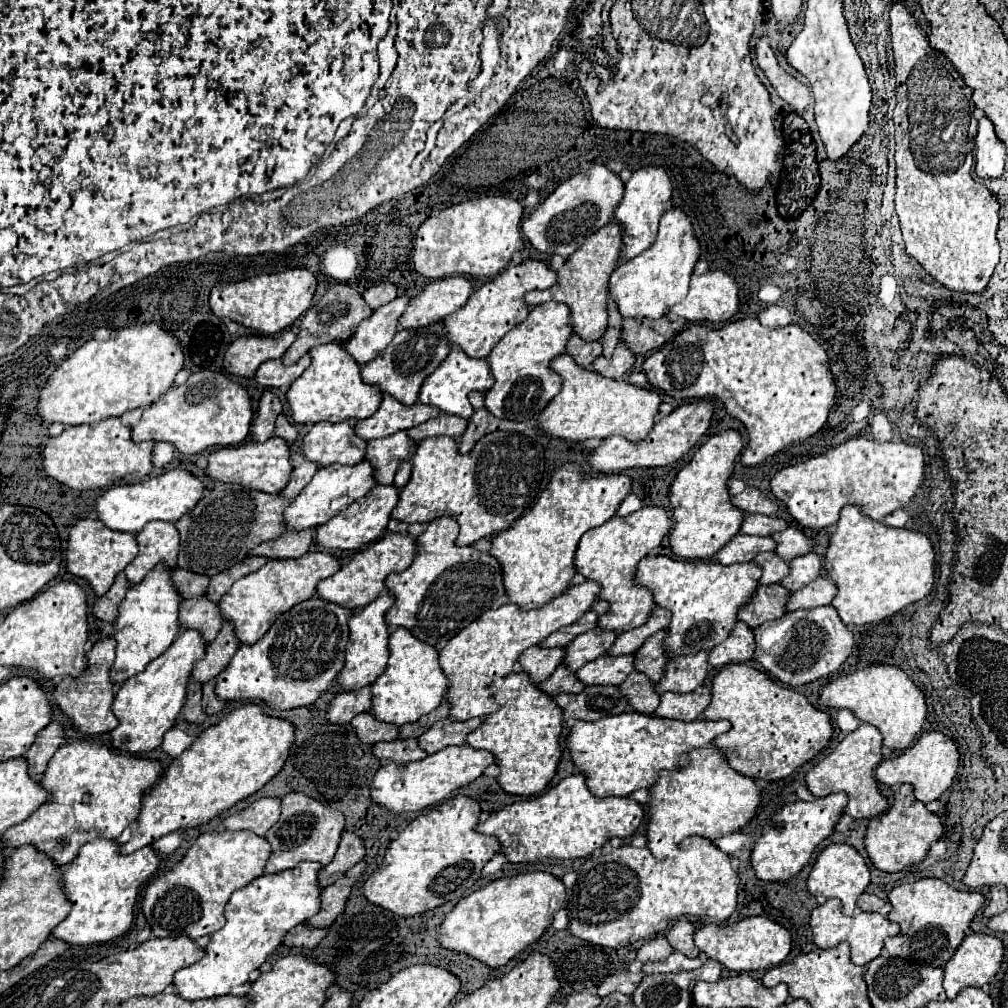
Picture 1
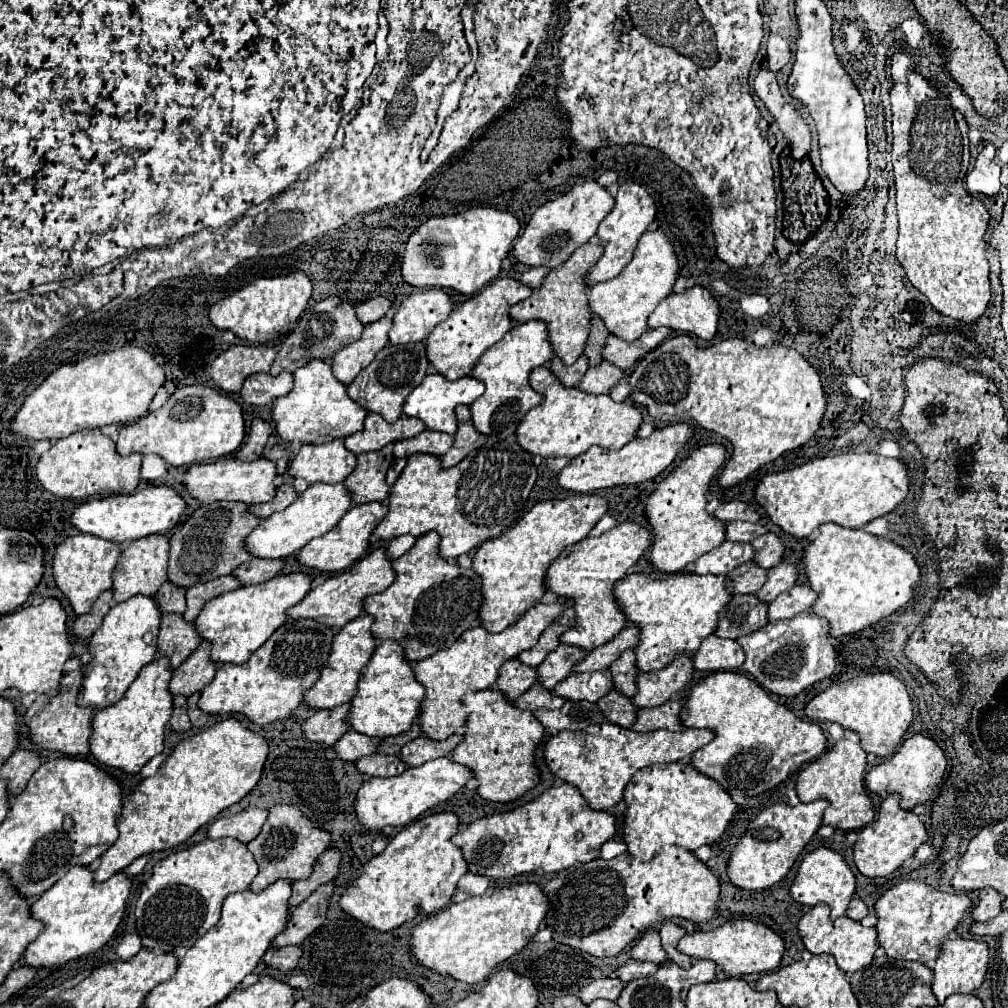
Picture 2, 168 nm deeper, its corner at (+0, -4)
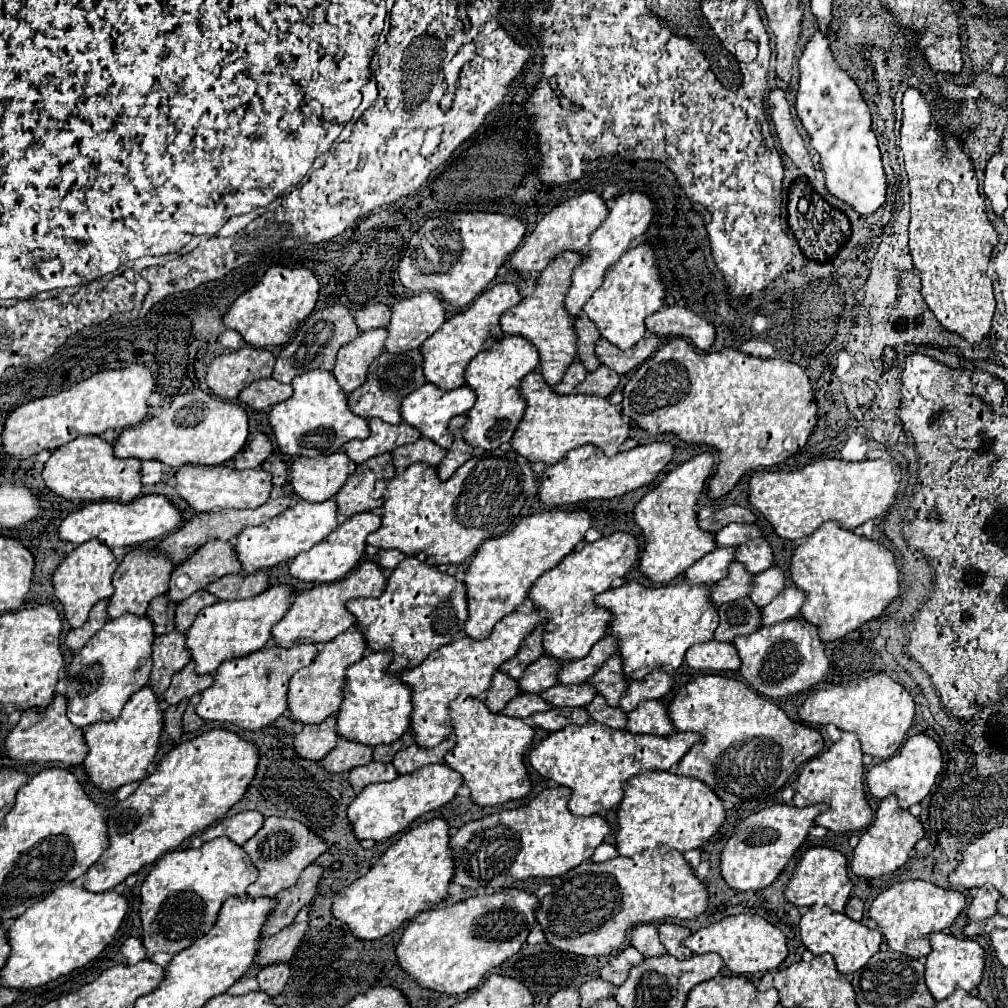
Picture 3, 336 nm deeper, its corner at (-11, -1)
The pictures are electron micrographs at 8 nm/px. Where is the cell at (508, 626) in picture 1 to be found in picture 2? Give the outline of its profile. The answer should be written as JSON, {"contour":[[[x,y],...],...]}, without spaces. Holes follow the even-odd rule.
{"contour":[[[566,599],[564,603],[550,603],[550,605],[538,603],[538,605],[530,607],[514,625],[506,627],[500,633],[490,633],[484,627],[468,629],[466,635],[462,635],[450,649],[438,651],[438,653],[430,655],[428,659],[418,661],[414,667],[414,673],[416,673],[418,681],[426,687],[426,699],[424,699],[422,711],[420,711],[422,735],[442,741],[454,733],[462,733],[464,723],[466,723],[462,695],[470,693],[470,691],[480,691],[480,689],[492,687],[498,681],[502,663],[520,655],[522,651],[534,647],[534,643],[538,643],[538,635],[542,635],[542,631],[548,627],[548,623],[554,623],[554,619],[558,619],[558,615],[566,607],[574,607],[574,601]]]}

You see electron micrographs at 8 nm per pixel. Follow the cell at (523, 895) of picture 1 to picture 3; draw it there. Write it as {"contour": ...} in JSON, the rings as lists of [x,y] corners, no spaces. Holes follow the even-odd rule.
{"contour":[[[523,890],[471,896],[445,908],[415,916],[395,948],[397,962],[421,988],[443,994],[463,994],[479,986],[483,976],[519,952],[535,924],[537,898]]]}

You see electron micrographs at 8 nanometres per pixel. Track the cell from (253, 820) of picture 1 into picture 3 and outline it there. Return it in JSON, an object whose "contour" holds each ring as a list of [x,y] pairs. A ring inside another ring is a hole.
{"contour":[[[241,812],[231,818],[223,818],[221,822],[209,826],[203,834],[201,840],[209,842],[219,836],[227,836],[235,844],[243,846],[259,828],[263,826],[263,816],[259,812]]]}

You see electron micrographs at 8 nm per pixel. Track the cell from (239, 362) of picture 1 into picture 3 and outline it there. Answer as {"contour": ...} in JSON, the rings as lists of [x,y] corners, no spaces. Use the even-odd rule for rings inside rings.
{"contour":[[[243,346],[235,352],[221,354],[207,368],[207,386],[211,394],[223,400],[237,400],[239,392],[251,382],[269,378],[275,366],[275,356],[269,350]]]}

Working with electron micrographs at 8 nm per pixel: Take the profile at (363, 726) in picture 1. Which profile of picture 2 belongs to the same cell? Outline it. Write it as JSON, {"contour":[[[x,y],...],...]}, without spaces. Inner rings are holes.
{"contour":[[[346,731],[334,745],[336,753],[344,761],[356,761],[360,757],[376,753],[382,739],[370,739],[368,735],[362,735],[358,731]]]}

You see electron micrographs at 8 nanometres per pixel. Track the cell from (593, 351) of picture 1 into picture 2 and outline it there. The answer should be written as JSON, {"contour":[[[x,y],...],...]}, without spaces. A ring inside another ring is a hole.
{"contour":[[[582,355],[576,363],[572,363],[572,365],[566,365],[566,363],[562,363],[560,359],[552,359],[550,363],[546,363],[546,367],[548,369],[552,369],[552,373],[566,385],[566,387],[576,387],[580,381],[582,381],[582,377],[584,377],[584,373],[586,373],[586,369],[588,369],[588,361],[586,361],[586,355]]]}

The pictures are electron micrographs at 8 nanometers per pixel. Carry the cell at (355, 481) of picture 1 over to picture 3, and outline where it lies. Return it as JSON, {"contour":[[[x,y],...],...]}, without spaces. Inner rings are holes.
{"contour":[[[331,498],[331,500],[319,502],[319,504],[299,500],[291,508],[287,508],[281,516],[275,516],[273,520],[267,520],[261,526],[243,528],[231,542],[235,548],[235,554],[241,562],[241,574],[249,576],[249,574],[255,574],[259,570],[273,568],[275,564],[279,564],[283,560],[293,560],[297,554],[311,550],[325,536],[329,536],[329,532],[335,530],[337,524],[339,524],[337,504]]]}

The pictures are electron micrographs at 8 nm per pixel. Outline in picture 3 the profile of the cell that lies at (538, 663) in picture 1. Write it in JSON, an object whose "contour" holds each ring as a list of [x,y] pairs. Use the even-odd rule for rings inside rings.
{"contour":[[[495,672],[493,680],[491,680],[491,688],[489,688],[487,698],[485,698],[485,706],[491,712],[501,712],[505,708],[505,704],[511,698],[515,698],[517,694],[519,694],[517,680],[511,680],[509,676],[505,676],[501,672]]]}

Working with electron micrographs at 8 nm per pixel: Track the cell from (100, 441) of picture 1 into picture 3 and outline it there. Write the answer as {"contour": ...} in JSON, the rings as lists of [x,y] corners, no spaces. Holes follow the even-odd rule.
{"contour":[[[81,436],[53,450],[43,468],[43,480],[49,490],[65,500],[131,502],[141,494],[139,470],[141,462],[137,458],[113,458],[113,446],[109,442],[101,440],[99,436]]]}

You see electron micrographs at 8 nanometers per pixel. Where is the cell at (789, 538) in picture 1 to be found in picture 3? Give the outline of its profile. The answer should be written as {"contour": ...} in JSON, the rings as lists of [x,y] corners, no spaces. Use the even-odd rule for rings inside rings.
{"contour":[[[753,538],[737,548],[735,560],[745,564],[747,572],[759,574],[773,564],[773,550],[765,538]]]}

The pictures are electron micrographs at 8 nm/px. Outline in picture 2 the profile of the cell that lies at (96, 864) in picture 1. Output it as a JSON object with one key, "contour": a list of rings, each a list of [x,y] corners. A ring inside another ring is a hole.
{"contour":[[[72,867],[60,881],[44,891],[38,901],[32,903],[34,919],[44,921],[46,929],[26,947],[24,963],[32,967],[52,967],[104,947],[124,917],[130,891],[132,877],[124,871],[114,873],[104,883],[94,883],[94,871],[90,867]]]}

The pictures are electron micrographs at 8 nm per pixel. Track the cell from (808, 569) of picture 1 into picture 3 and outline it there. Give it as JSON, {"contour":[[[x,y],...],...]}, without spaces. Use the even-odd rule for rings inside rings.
{"contour":[[[773,566],[773,568],[753,576],[753,588],[749,592],[749,598],[753,600],[753,604],[757,604],[757,608],[763,608],[783,588],[785,588],[785,572],[777,566]]]}

